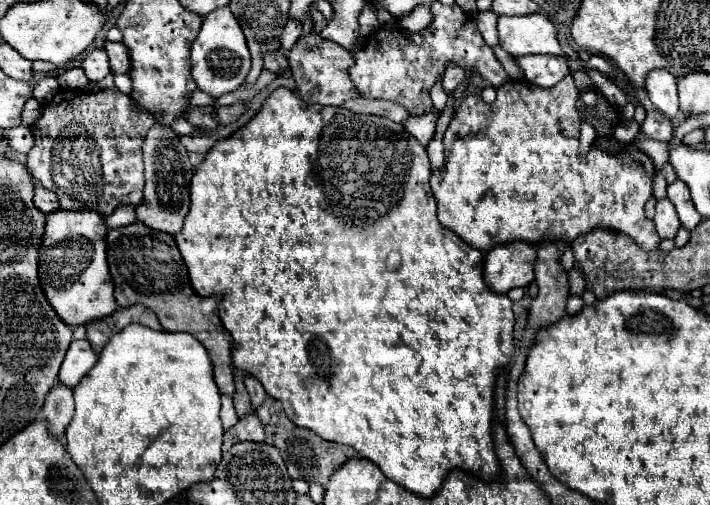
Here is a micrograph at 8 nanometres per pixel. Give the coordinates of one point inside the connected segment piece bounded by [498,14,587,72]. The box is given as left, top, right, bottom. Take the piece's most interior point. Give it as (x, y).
(534, 34)

